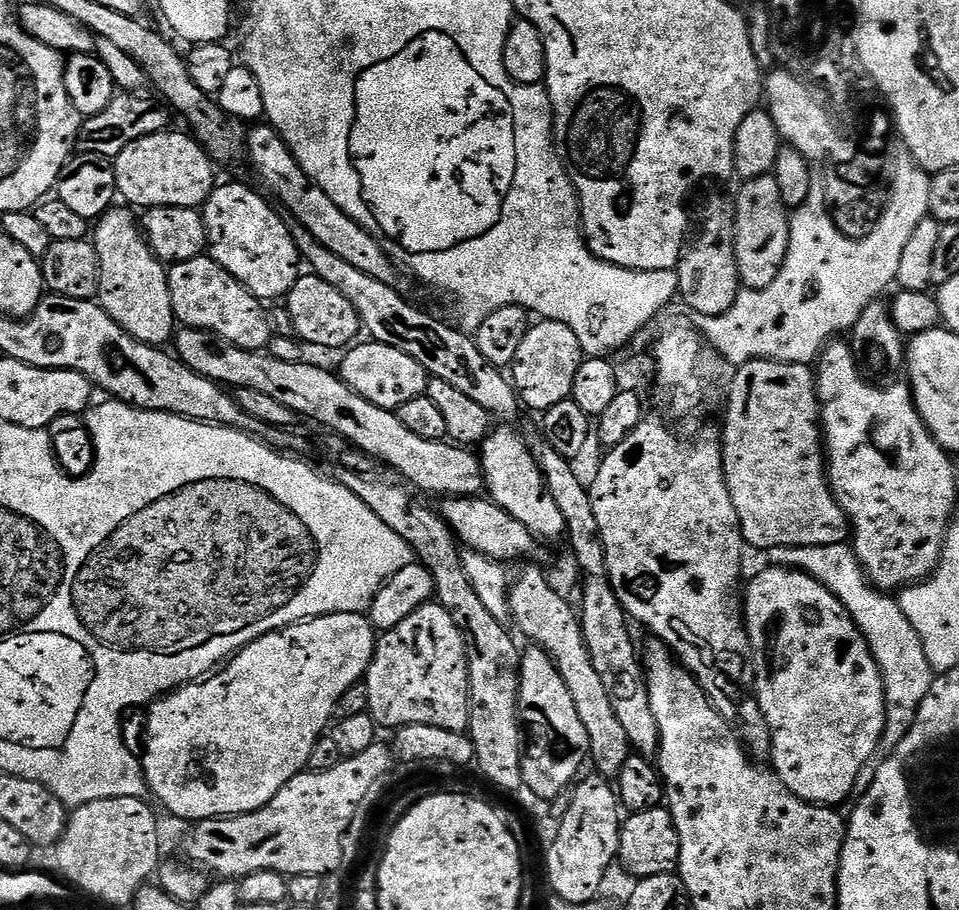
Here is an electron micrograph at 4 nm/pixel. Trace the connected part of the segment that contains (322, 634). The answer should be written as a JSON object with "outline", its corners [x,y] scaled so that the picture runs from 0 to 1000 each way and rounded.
{"outline":[[[345,673],[343,677],[327,677],[323,681],[302,686],[298,690],[292,690],[288,695],[261,705],[216,745],[208,749],[189,752],[187,756],[166,766],[153,779],[153,782],[155,781],[154,797],[150,800],[150,826],[148,825],[150,854],[157,874],[160,876],[163,874],[167,878],[168,886],[177,896],[185,897],[188,901],[196,901],[195,903],[227,901],[236,897],[254,897],[258,892],[267,892],[273,886],[277,886],[282,877],[286,877],[286,873],[290,873],[290,868],[294,868],[294,864],[302,859],[302,855],[307,855],[320,845],[323,824],[327,824],[327,815],[332,815],[332,811],[339,808],[340,801],[347,795],[350,777],[357,763],[361,763],[365,754],[376,751],[383,744],[384,733],[392,718],[393,702],[394,696],[389,690],[388,682],[379,673],[365,675]]]}

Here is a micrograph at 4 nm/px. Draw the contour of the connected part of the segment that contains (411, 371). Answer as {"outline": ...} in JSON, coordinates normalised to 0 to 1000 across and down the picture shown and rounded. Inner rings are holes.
{"outline":[[[372,377],[358,388],[359,397],[356,398],[355,404],[352,403],[352,412],[361,420],[361,424],[365,424],[365,429],[377,433],[382,442],[390,442],[390,446],[398,446],[406,451],[415,449],[419,442],[428,442],[428,437],[436,437],[445,432],[448,416],[446,409],[440,402],[436,402],[436,398],[428,393],[428,389],[411,385],[411,380],[383,377]]]}

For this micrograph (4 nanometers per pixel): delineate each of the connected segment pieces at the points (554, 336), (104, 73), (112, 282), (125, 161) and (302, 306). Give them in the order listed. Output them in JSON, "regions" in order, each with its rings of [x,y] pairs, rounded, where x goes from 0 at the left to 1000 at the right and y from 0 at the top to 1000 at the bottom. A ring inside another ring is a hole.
{"regions":[[[[569,351],[559,355],[552,359],[548,371],[544,371],[544,380],[540,380],[540,389],[536,389],[532,416],[543,445],[547,449],[556,448],[560,455],[566,455],[574,451],[574,446],[582,446],[582,442],[595,436],[603,402],[607,402],[611,392],[603,367],[599,367],[594,358]]],[[[45,2],[25,4],[19,9],[19,25],[36,44],[52,51],[57,57],[64,59],[79,57],[75,63],[72,60],[68,65],[67,89],[73,110],[83,122],[84,129],[101,127],[106,125],[106,121],[111,121],[111,116],[115,116],[115,112],[123,103],[123,98],[115,77],[111,77],[111,73],[99,59],[93,59],[97,56],[98,44],[92,32],[86,30],[73,15],[67,15],[65,11],[48,7]],[[88,57],[92,57],[92,62]]],[[[133,226],[114,229],[99,243],[94,263],[100,269],[104,288],[104,337],[144,376],[174,379],[174,374],[176,377],[180,373],[186,360],[181,336],[177,332],[175,301],[172,291],[154,269],[143,234]]],[[[172,143],[136,156],[131,165],[119,174],[121,210],[130,225],[142,231],[186,226],[212,230],[219,213],[227,204],[222,176],[204,151],[192,145]]],[[[328,301],[314,302],[307,310],[298,326],[298,337],[306,351],[309,368],[318,379],[359,385],[372,373],[371,368],[376,368],[373,341],[369,341],[362,327],[355,320],[348,319],[348,314],[344,314],[344,310],[336,310],[336,305]]]]}

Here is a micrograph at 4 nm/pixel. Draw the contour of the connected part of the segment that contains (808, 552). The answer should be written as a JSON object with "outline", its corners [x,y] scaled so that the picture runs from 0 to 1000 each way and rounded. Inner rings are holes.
{"outline":[[[881,596],[871,598],[870,600],[832,600],[831,602],[803,602],[800,603],[800,619],[805,622],[815,624],[828,624],[848,633],[849,636],[861,644],[865,653],[878,662],[878,666],[891,679],[891,684],[897,689],[897,696],[903,701],[905,712],[913,725],[913,731],[918,734],[918,744],[922,751],[922,775],[924,785],[922,786],[922,809],[918,813],[917,825],[925,829],[930,826],[941,811],[944,811],[945,804],[949,798],[954,795],[954,785],[961,776],[961,767],[970,763],[970,754],[974,746],[974,740],[970,727],[966,727],[966,714],[961,714],[961,701],[953,688],[949,688],[949,682],[945,680],[945,675],[941,675],[941,666],[933,654],[927,653],[913,645],[906,637],[901,629],[901,623],[897,621],[897,615],[893,612],[893,604],[887,597]]]}

